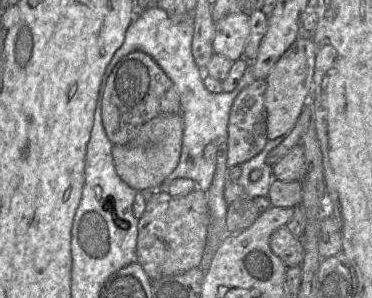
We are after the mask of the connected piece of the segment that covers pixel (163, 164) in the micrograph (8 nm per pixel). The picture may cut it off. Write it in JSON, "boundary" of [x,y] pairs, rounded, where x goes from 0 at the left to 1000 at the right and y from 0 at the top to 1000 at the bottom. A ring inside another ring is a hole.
{"boundary":[[[487,379],[435,383],[379,430],[355,487],[309,487],[301,523],[317,591],[352,631],[425,631],[476,560],[489,493],[495,406]]]}

